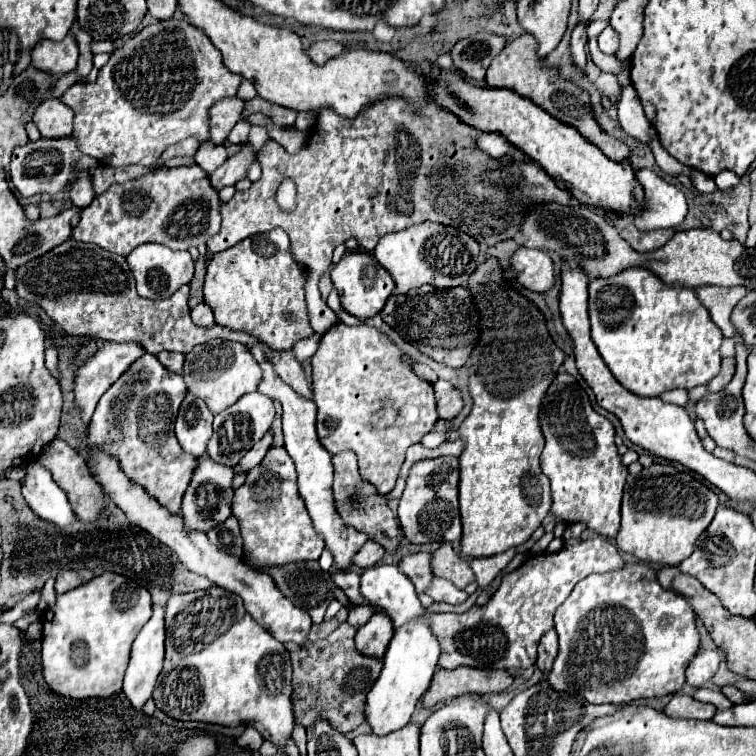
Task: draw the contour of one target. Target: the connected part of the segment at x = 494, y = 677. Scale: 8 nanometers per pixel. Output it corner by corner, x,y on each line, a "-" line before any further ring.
439,668
429,690
423,696
423,706
433,708
439,702
455,700
463,694
495,694
511,686
513,678
507,670
475,670
475,668

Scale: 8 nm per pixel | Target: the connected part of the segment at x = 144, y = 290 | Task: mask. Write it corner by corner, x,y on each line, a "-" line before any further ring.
141,244
129,256
127,264
135,276
137,292
143,298
169,298
179,286
189,284
193,278
193,264
189,252
173,252
161,244

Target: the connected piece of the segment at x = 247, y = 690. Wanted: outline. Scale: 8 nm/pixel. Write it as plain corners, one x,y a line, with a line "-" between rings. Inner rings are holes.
219,586
173,594
165,608
165,628
165,666
153,690
155,706
177,720
199,720
223,726
255,720
255,730
259,730
265,740
279,744
279,752
283,752
295,724
291,708
291,658
285,646
273,640
273,634
247,614
243,600

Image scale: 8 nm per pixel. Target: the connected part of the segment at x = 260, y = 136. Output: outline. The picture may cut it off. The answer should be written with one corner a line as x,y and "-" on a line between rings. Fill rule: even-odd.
251,126
251,130
249,130
249,142
253,144
253,148
259,150
265,140
269,140
267,126

